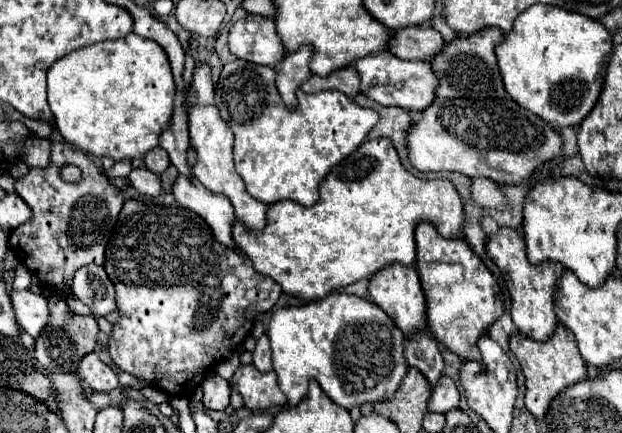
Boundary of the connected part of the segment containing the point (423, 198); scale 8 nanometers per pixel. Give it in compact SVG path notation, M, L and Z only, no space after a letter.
M377 138L377 140L367 140L359 146L357 152L353 152L351 156L347 156L341 164L337 164L325 178L325 182L321 184L321 198L317 204L305 208L301 204L295 204L297 208L279 208L279 202L269 206L269 212L267 212L267 226L265 226L265 232L253 232L253 230L247 230L241 222L235 222L235 228L233 228L233 238L237 242L237 246L251 258L253 266L257 268L257 272L265 274L265 276L271 276L281 288L285 294L289 296L297 296L301 300L319 300L319 298L325 298L327 294L331 294L333 290L339 290L339 288L345 288L361 278L371 278L373 274L377 274L379 270L383 270L385 266L391 266L391 264L401 264L401 266L413 266L415 264L415 228L417 224L421 222L431 222L437 226L439 234L443 238L463 238L463 228L465 228L465 216L463 216L463 200L459 196L459 192L455 190L455 186L449 182L449 180L421 180L417 176L413 176L411 172L407 172L397 156L397 150L393 148L391 140L389 138Z

